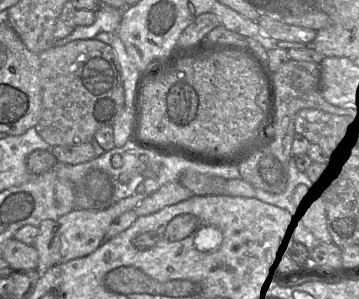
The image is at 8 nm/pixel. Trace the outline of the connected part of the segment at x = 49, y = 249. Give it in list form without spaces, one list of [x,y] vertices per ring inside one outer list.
[[[135,194],[103,210],[74,209],[58,219],[41,222],[38,226],[39,234],[33,244],[38,252],[36,271],[42,274],[55,265],[93,253],[105,241],[111,223],[123,213],[134,210],[148,196]]]

